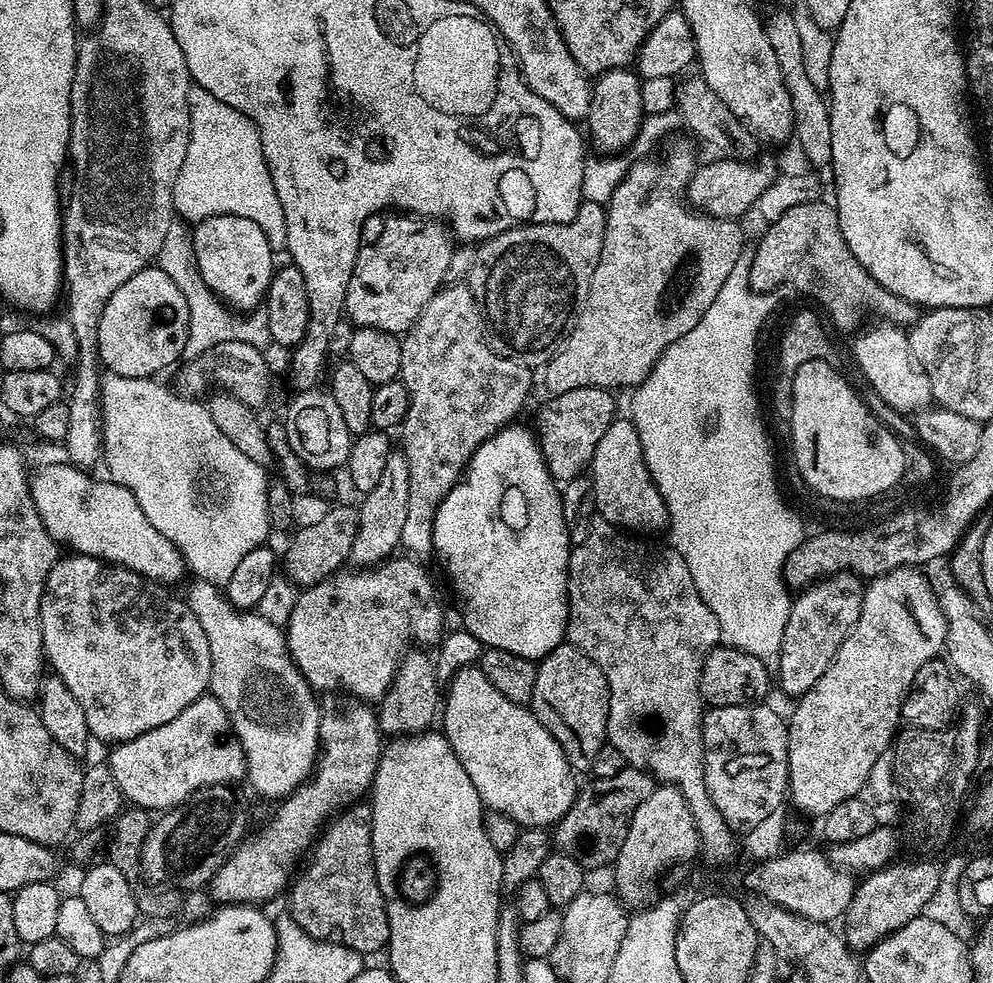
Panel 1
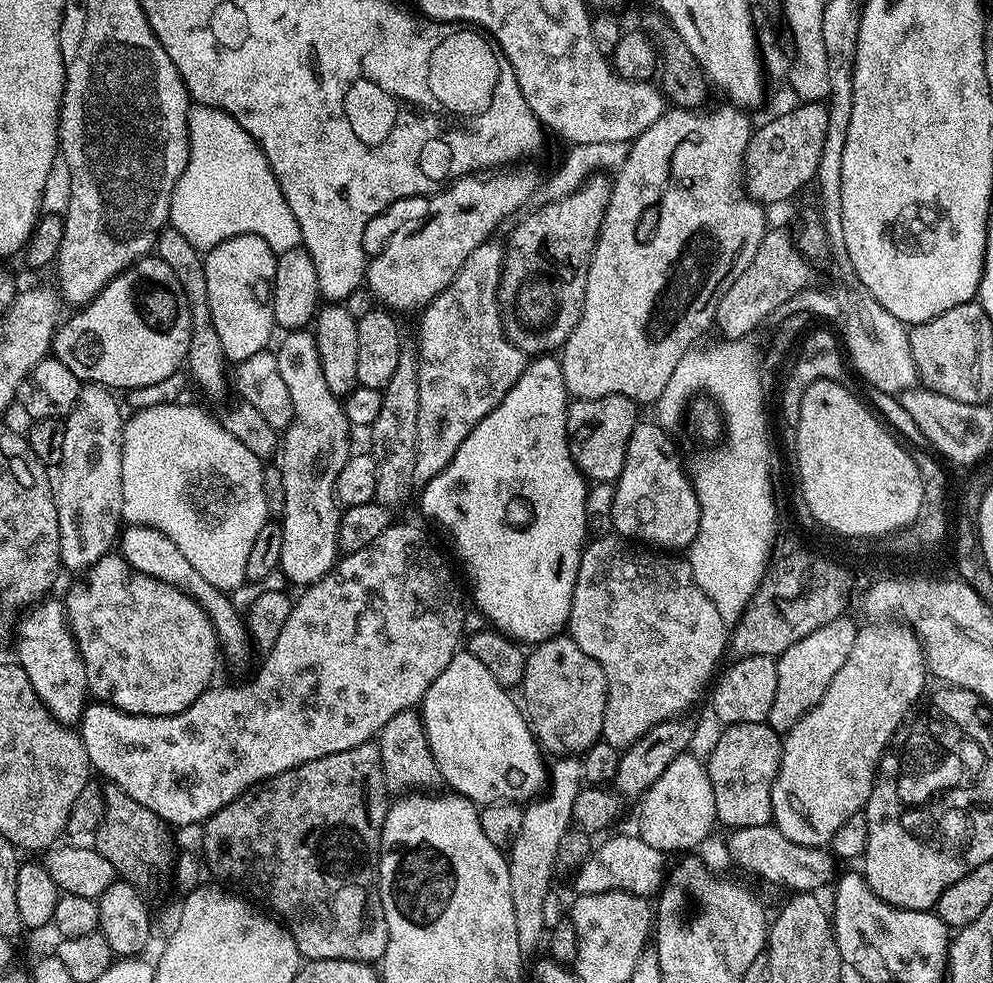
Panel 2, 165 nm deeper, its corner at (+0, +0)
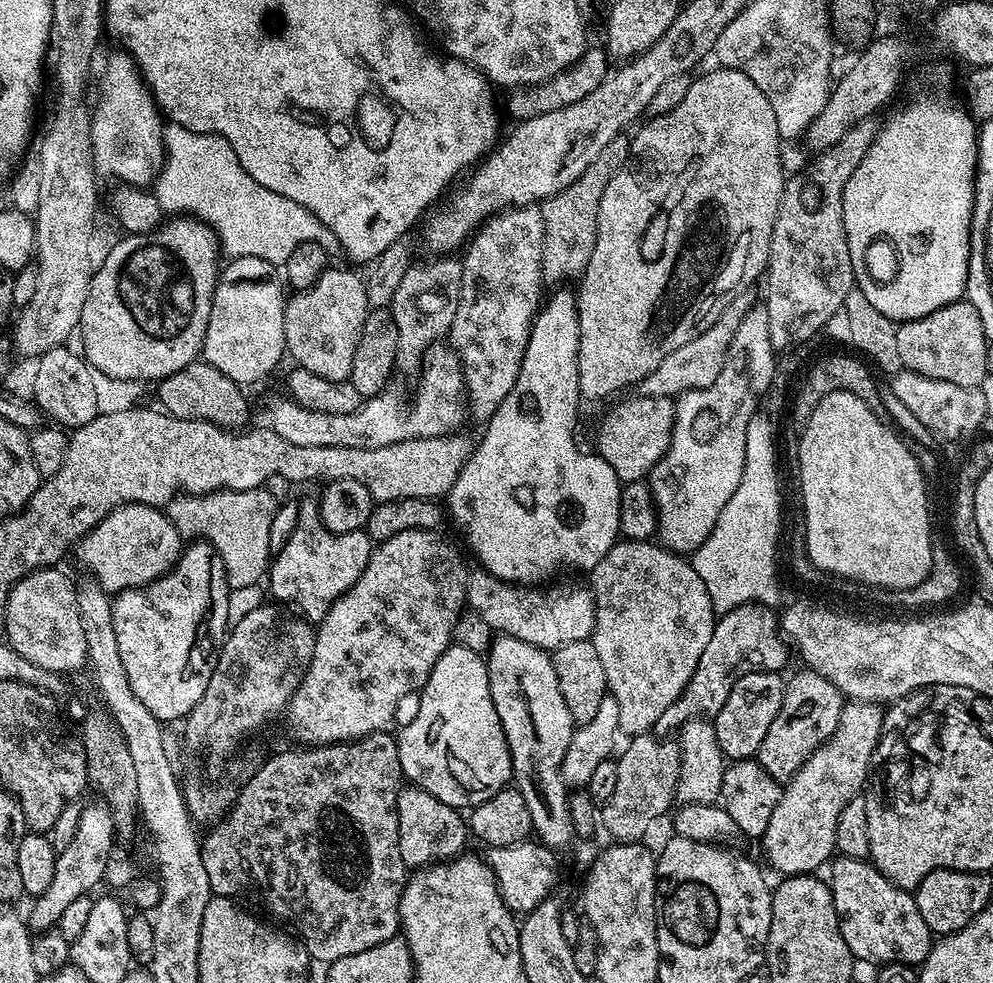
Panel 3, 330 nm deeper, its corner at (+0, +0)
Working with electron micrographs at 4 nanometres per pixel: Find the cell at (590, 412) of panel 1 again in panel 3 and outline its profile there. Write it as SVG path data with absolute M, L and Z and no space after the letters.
M641 396L616 404L604 416L596 432L595 455L610 464L610 470L621 482L640 482L664 457L672 441L678 409L671 396Z

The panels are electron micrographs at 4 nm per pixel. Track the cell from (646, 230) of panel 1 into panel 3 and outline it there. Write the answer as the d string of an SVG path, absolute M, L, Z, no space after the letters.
M713 67L713 72L705 76L696 76L690 90L686 90L686 98L661 116L653 115L649 124L639 125L640 133L631 137L628 146L628 157L624 165L610 178L606 186L606 194L602 194L602 206L598 206L598 234L594 242L594 254L590 254L590 262L586 266L583 276L579 277L578 291L576 292L576 309L578 310L578 386L581 397L588 400L604 400L623 388L639 385L670 354L670 350L678 350L678 346L686 346L702 330L710 330L718 314L726 310L732 299L745 290L751 289L756 279L761 279L762 273L768 267L768 251L770 238L774 230L774 218L782 198L786 171L780 165L780 147L782 141L778 134L778 118L774 118L774 110L766 94L750 82L742 70Z

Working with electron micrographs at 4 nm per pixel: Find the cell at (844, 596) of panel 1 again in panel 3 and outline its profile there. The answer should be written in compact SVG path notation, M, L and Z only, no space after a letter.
M800 670L793 680L789 679L784 686L782 710L778 710L778 718L774 718L770 730L766 730L766 738L762 738L758 753L766 774L781 782L791 780L793 774L808 761L810 754L814 754L814 750L821 748L832 737L845 703L845 697L841 696L831 680L822 678L822 674Z

